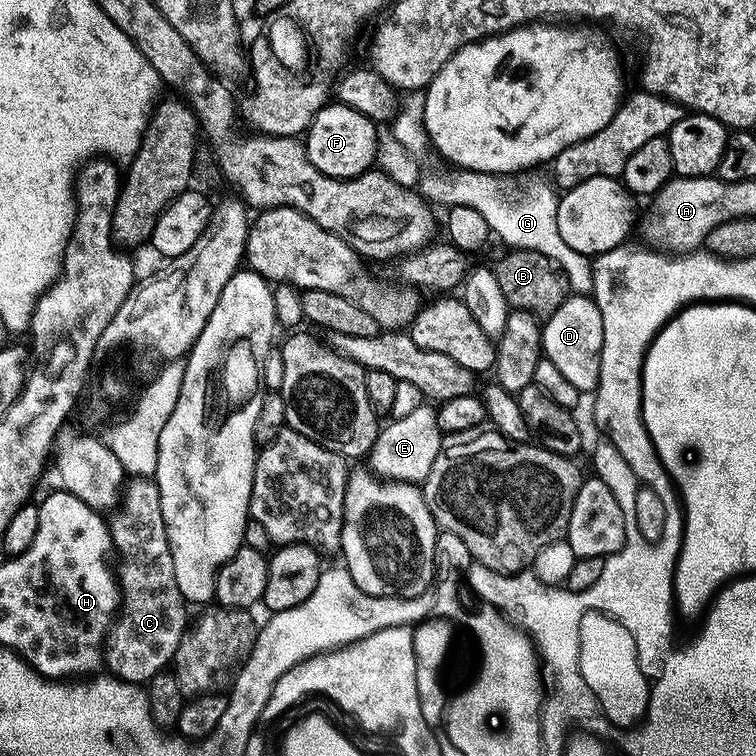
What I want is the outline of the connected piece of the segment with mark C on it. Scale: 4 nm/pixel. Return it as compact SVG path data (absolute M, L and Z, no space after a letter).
M129 479L122 488L122 499L112 514L110 531L112 548L115 555L116 552L120 555L118 587L122 603L118 608L120 617L110 629L111 639L116 639L116 645L112 652L110 648L103 653L102 660L106 668L108 664L107 671L116 679L143 685L173 663L190 624L189 609L178 590L178 582L174 582L174 562L168 549L162 498L155 479Z

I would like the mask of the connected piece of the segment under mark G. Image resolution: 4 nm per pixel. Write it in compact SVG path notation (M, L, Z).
M434 168L426 169L420 176L418 191L433 205L442 204L444 208L454 205L471 206L482 218L486 219L489 231L496 235L511 249L528 249L550 258L568 277L569 289L579 296L591 295L593 290L593 268L591 257L570 248L558 230L558 212L560 200L551 188L536 186L530 189L526 198L512 196L501 186L501 180L495 173L453 169L452 172L438 172Z

